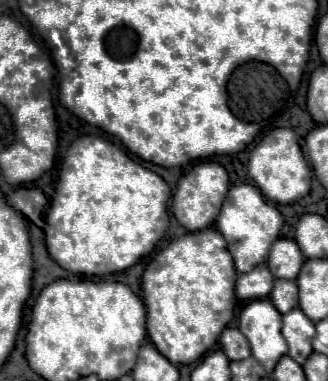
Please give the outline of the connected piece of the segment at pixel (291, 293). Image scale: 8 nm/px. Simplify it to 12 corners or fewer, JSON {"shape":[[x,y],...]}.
{"shape":[[276,280],[270,294],[278,312],[286,314],[298,304],[294,280]]}

